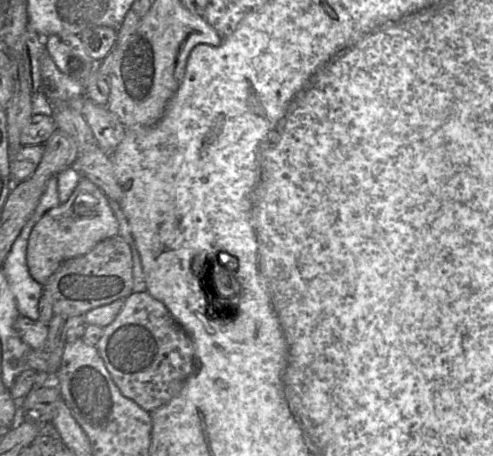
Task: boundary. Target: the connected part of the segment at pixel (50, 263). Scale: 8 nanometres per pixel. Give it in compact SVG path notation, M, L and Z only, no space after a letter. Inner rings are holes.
M81 176L68 201L46 212L34 226L28 241L27 265L31 276L45 285L65 260L90 252L99 242L119 233L119 224L104 192Z

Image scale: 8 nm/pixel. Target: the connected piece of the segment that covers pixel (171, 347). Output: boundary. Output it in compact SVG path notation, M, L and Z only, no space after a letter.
M147 291L132 293L123 302L123 308L115 320L104 327L96 348L120 392L143 410L153 412L175 397L191 375L194 368L195 344L166 306Z

